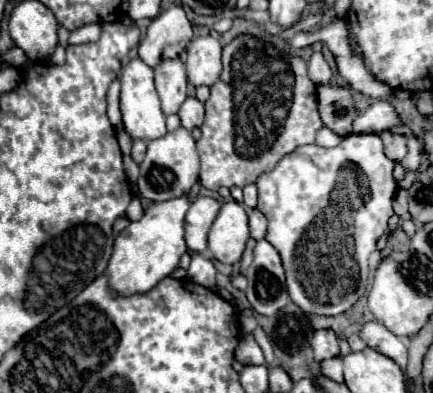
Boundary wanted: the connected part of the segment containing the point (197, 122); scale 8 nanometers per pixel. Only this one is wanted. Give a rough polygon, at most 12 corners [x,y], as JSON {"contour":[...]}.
{"contour":[[187,97],[179,109],[181,125],[195,129],[203,125],[203,103]]}

